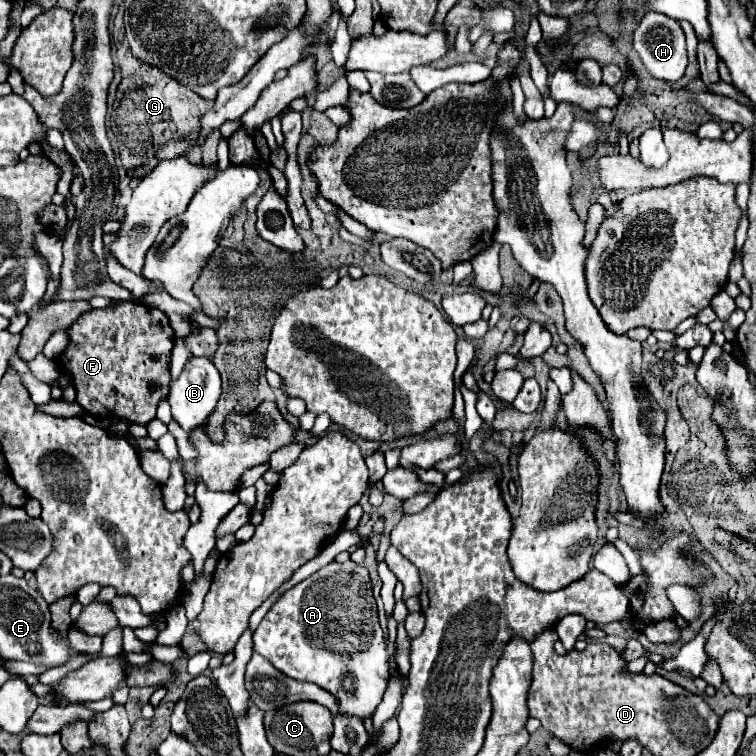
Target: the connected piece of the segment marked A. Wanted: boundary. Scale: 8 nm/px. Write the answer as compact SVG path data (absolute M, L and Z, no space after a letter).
M352 560L330 562L286 590L252 634L252 650L294 680L314 682L340 698L340 712L372 716L388 686L388 654L368 570Z

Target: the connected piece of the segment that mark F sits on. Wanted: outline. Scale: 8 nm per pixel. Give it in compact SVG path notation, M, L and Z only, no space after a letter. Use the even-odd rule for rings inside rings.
M118 300L114 306L88 310L68 328L72 342L56 362L70 374L62 372L58 382L66 388L72 386L74 378L76 402L94 418L122 418L148 424L156 416L158 402L170 390L168 362L176 340L174 332L178 338L184 338L190 332L190 322L180 314L170 314L168 322L164 312L144 304Z

